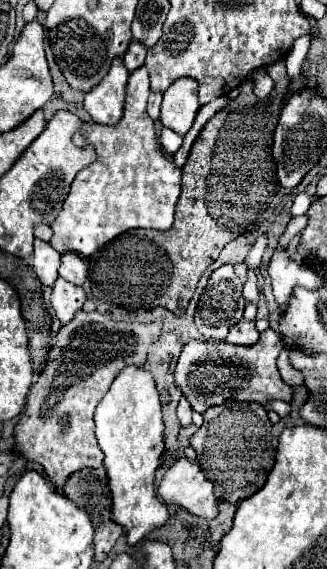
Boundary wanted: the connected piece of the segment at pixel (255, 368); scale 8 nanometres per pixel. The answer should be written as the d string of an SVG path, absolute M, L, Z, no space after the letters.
M267 329L261 333L259 341L247 347L237 347L227 341L211 341L211 339L189 339L179 355L175 367L175 387L189 401L191 409L197 413L205 413L209 407L223 405L225 401L239 403L259 403L267 407L273 399L293 401L293 387L283 383L277 371L277 357L283 351L281 337Z

